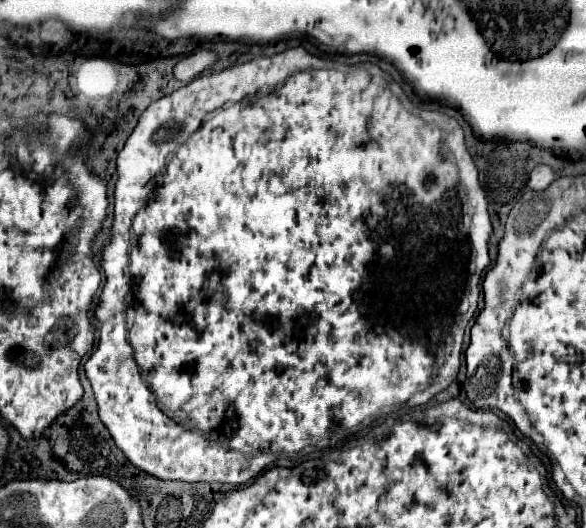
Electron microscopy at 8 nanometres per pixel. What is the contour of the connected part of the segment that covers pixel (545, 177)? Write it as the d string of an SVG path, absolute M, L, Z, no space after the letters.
M537 165L535 171L529 175L529 187L533 191L543 191L557 179L557 173L549 165Z

